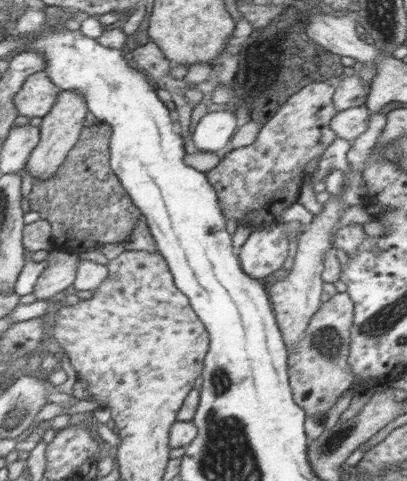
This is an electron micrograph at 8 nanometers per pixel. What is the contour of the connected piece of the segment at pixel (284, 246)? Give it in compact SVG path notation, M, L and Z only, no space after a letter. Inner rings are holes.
M283 222L254 229L237 250L243 271L252 278L267 279L282 268L290 250Z

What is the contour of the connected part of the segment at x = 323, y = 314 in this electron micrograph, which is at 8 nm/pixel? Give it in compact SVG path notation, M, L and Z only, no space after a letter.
M347 291L336 293L310 319L309 327L293 350L288 351L289 383L296 404L316 420L324 420L342 392L353 387L355 374L347 363L354 303Z

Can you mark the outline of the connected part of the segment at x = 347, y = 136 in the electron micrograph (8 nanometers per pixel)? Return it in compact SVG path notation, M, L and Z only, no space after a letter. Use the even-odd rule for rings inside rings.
M365 106L339 111L330 121L330 128L338 138L351 144L364 133L369 125L369 109Z

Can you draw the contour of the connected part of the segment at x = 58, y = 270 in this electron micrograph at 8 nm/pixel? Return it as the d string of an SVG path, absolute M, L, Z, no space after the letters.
M50 250L48 259L48 267L34 285L33 294L37 300L55 300L75 279L77 254Z

